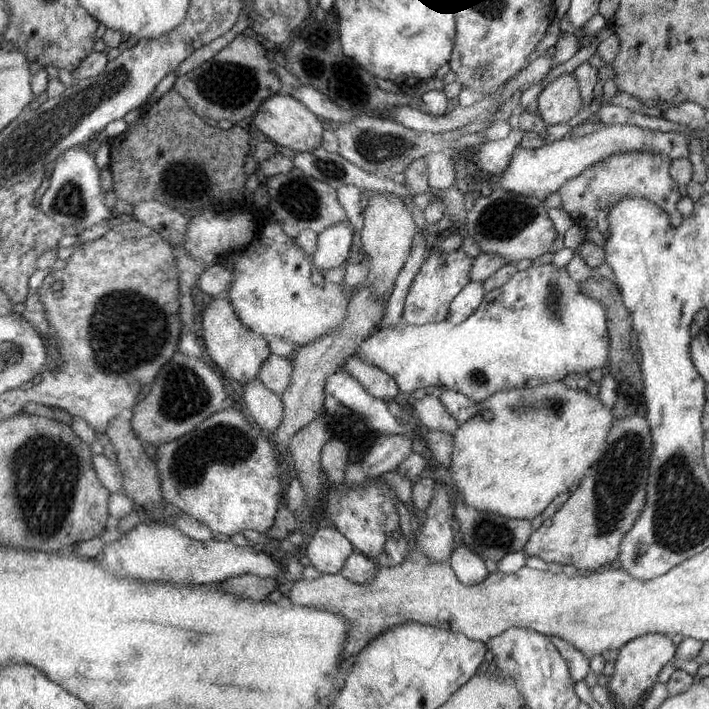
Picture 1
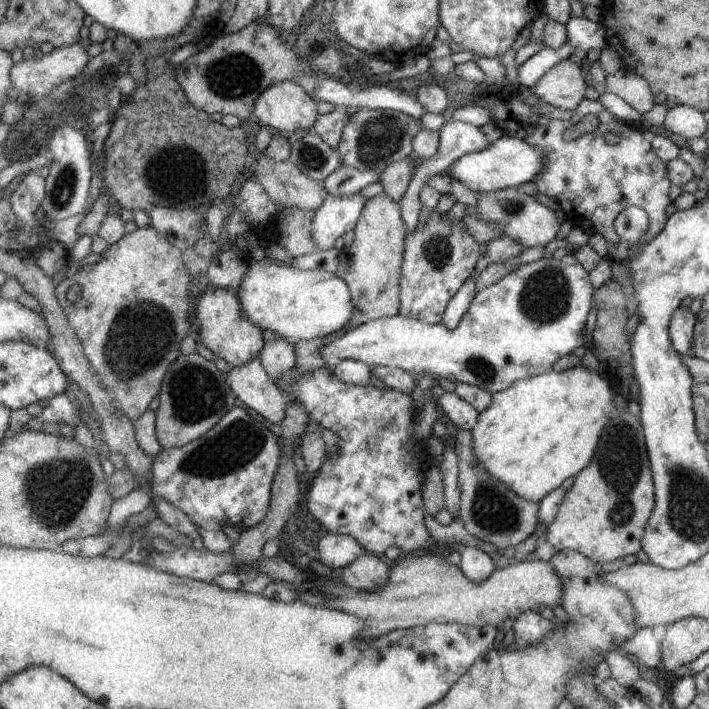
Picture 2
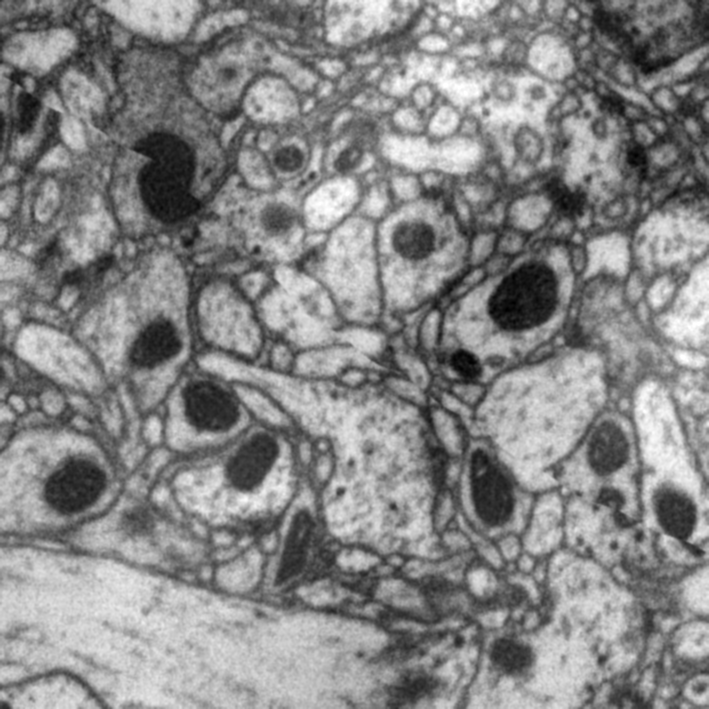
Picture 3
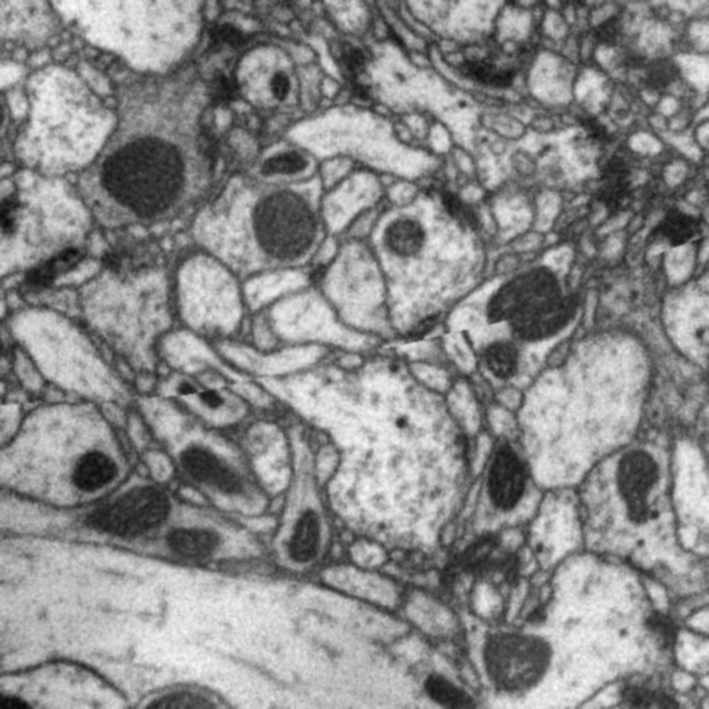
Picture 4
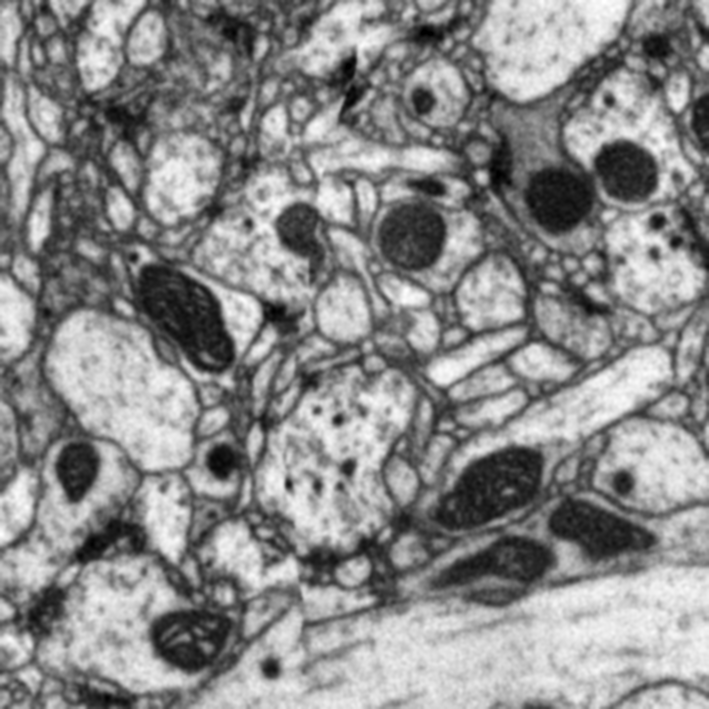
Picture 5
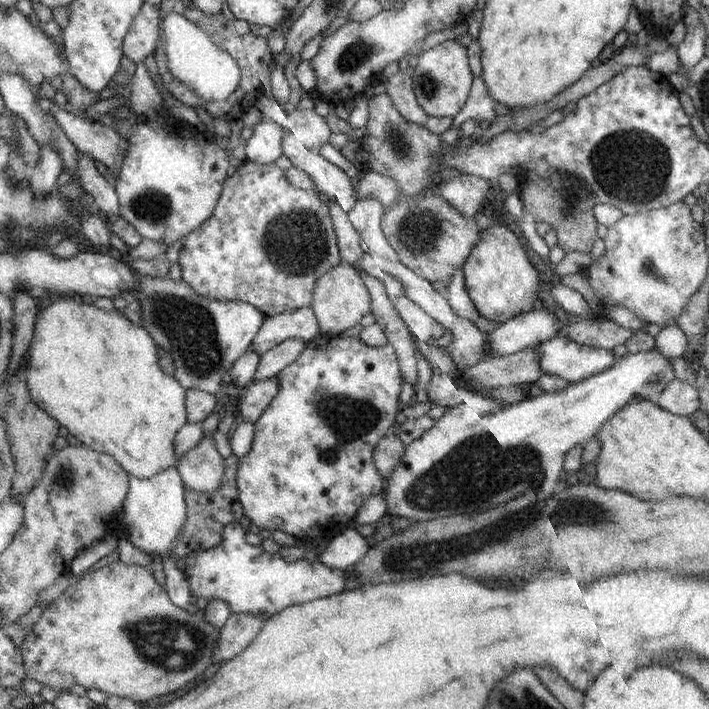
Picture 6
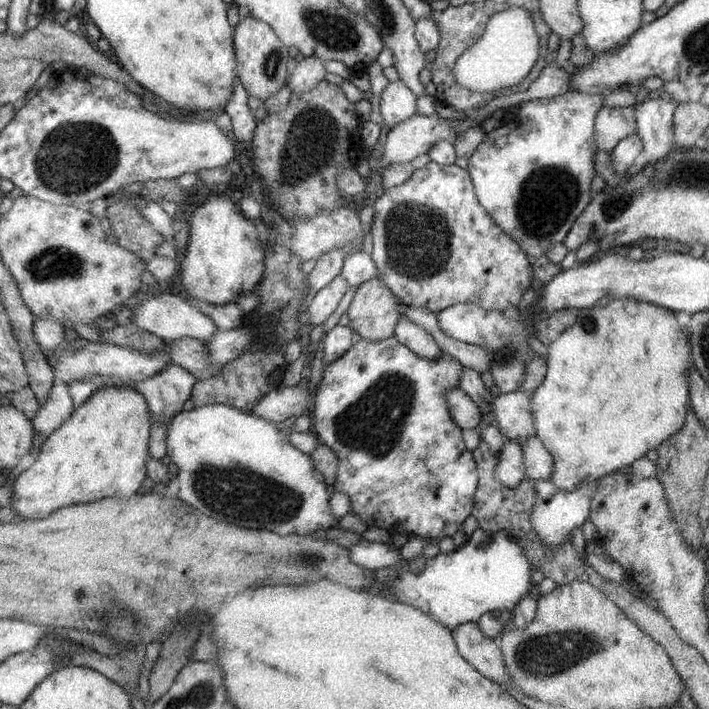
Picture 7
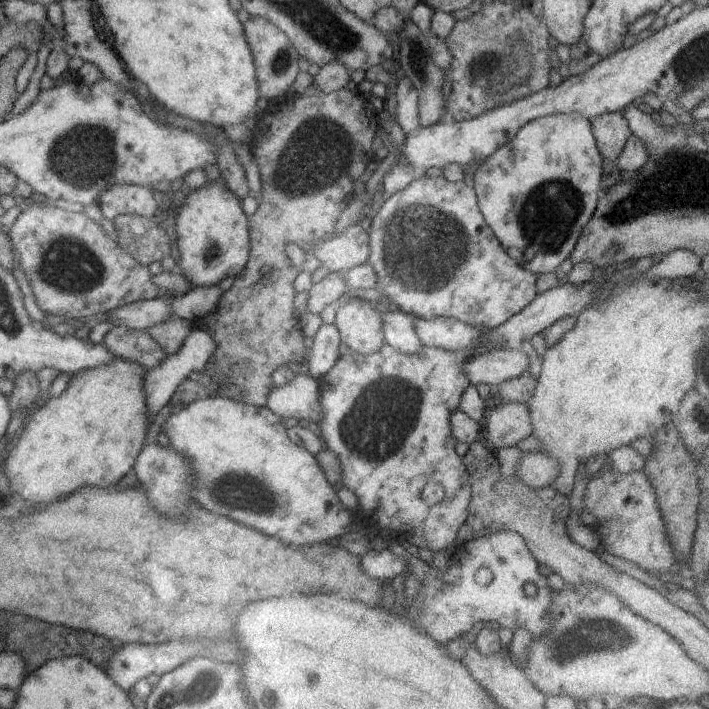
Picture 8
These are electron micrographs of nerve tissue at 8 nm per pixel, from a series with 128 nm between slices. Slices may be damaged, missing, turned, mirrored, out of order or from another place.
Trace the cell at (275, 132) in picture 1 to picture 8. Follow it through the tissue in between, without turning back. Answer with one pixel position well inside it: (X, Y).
(276, 61)

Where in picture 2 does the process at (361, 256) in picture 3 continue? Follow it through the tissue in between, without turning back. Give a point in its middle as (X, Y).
(371, 267)

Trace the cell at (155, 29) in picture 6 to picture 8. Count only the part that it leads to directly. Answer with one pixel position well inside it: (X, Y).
(564, 5)

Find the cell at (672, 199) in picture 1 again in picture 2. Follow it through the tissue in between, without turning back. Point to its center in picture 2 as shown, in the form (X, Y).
(592, 181)

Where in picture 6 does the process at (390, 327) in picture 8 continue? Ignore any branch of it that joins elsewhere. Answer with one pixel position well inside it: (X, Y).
(271, 365)

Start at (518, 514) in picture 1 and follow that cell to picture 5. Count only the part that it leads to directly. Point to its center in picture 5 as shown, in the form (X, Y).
(105, 370)

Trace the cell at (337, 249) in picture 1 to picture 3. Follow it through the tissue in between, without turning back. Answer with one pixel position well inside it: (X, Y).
(334, 199)

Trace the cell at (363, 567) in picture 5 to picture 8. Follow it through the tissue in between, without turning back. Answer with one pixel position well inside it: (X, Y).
(381, 565)

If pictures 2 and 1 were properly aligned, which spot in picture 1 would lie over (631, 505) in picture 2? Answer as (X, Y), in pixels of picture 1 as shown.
(622, 522)

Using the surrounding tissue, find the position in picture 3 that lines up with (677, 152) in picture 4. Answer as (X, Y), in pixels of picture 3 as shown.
(678, 124)

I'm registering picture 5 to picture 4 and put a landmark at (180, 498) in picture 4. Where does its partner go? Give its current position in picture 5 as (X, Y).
(541, 513)

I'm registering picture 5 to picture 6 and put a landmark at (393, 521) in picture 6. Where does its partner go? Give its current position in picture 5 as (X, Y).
(397, 543)

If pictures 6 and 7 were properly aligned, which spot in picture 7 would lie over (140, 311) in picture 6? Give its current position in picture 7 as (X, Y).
(562, 314)

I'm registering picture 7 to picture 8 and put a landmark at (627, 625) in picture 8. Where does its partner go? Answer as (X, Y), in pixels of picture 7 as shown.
(620, 637)

